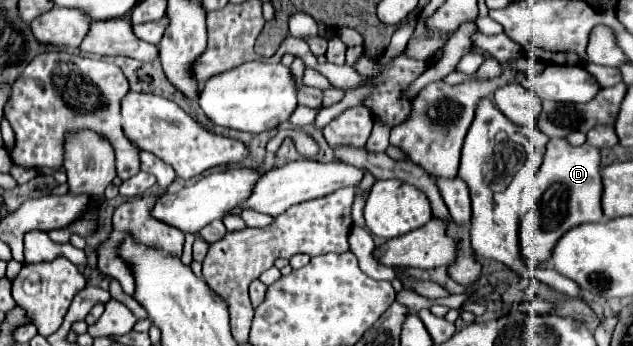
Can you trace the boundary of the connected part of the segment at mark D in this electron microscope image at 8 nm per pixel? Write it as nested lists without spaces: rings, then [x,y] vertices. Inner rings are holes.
[[[551,138],[533,186],[523,190],[523,214],[519,218],[521,254],[533,262],[547,262],[557,240],[567,230],[587,222],[601,222],[601,194],[601,152],[589,144],[571,146],[563,138]]]

